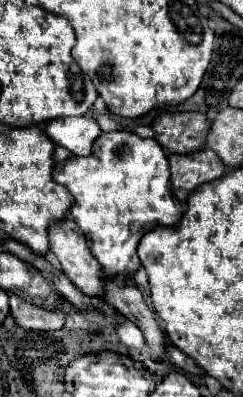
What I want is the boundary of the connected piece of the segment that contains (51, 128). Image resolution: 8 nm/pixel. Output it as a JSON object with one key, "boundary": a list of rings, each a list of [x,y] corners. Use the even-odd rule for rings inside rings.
{"boundary":[[[89,117],[51,119],[45,123],[45,133],[55,145],[73,153],[73,157],[53,167],[53,181],[73,195],[69,211],[85,233],[93,257],[107,277],[119,273],[133,275],[141,269],[137,255],[141,237],[151,231],[151,227],[171,227],[183,217],[183,203],[179,205],[179,199],[175,199],[171,191],[165,151],[155,139],[143,139],[131,131],[101,133],[99,125]]]}

